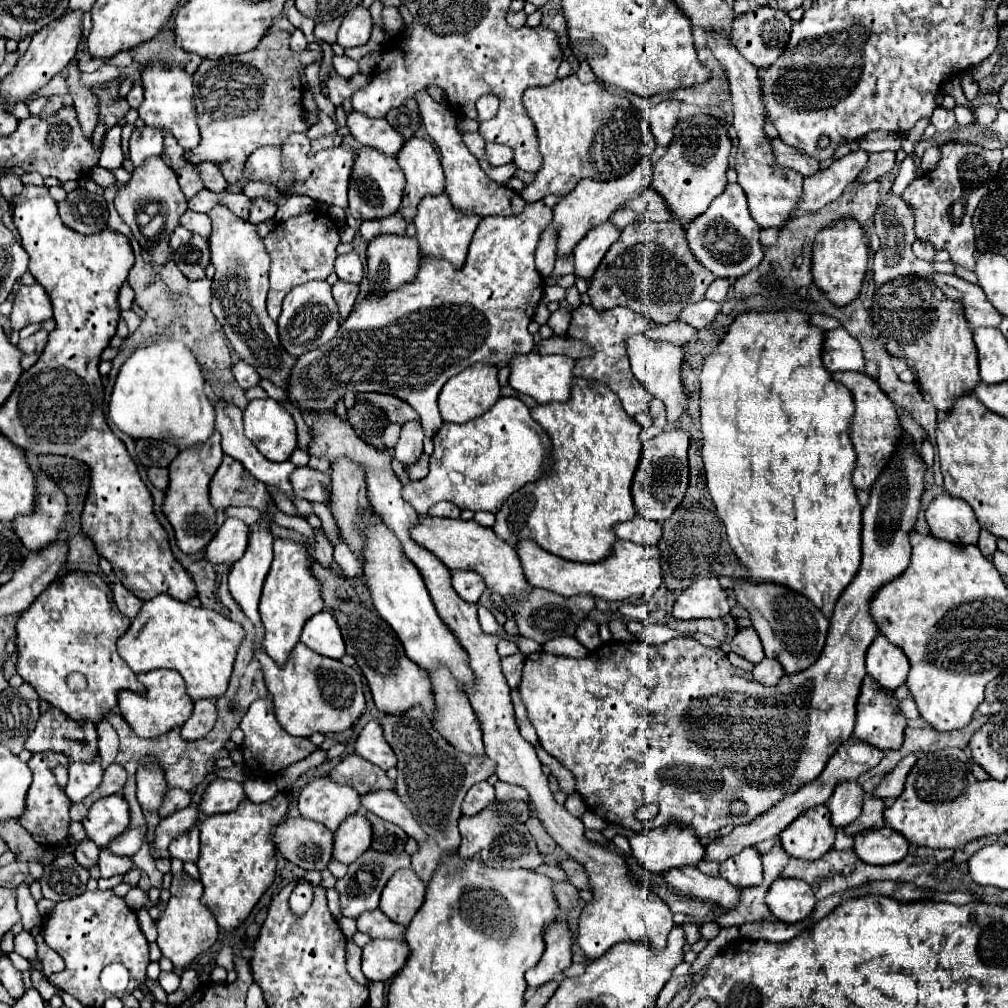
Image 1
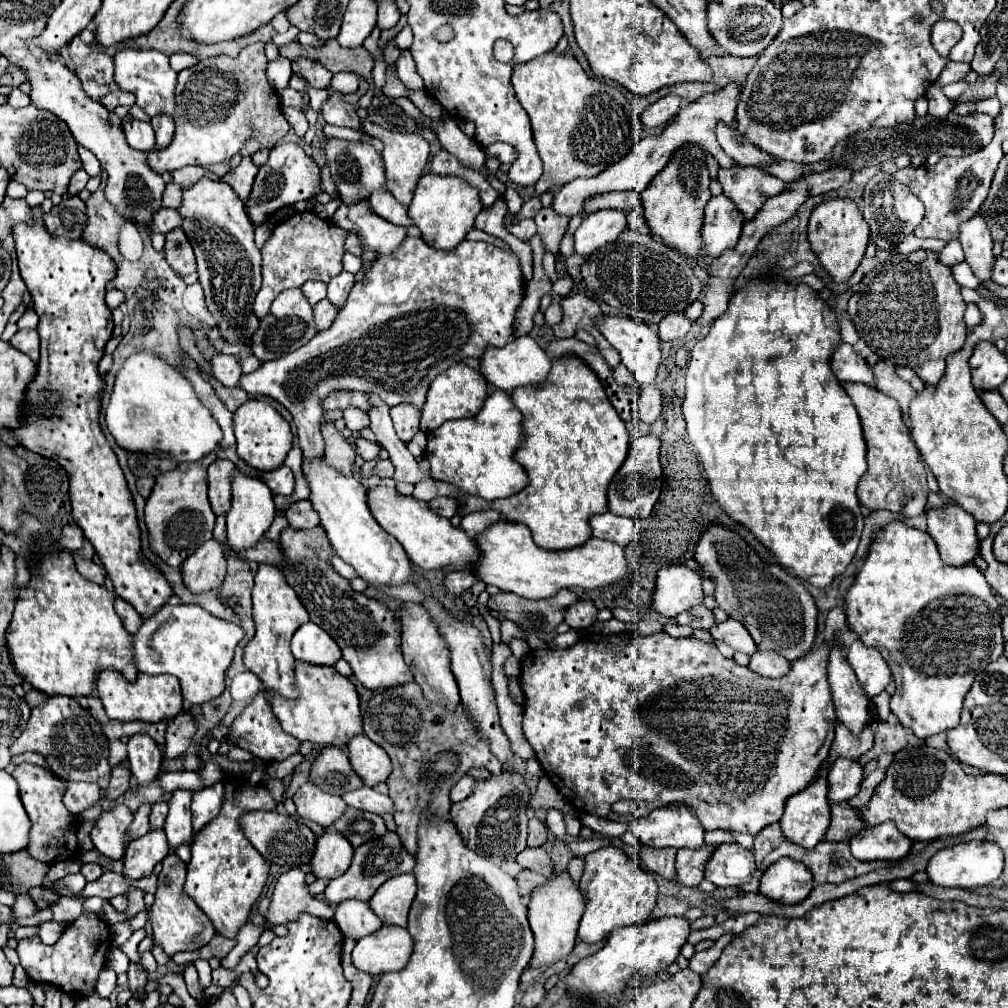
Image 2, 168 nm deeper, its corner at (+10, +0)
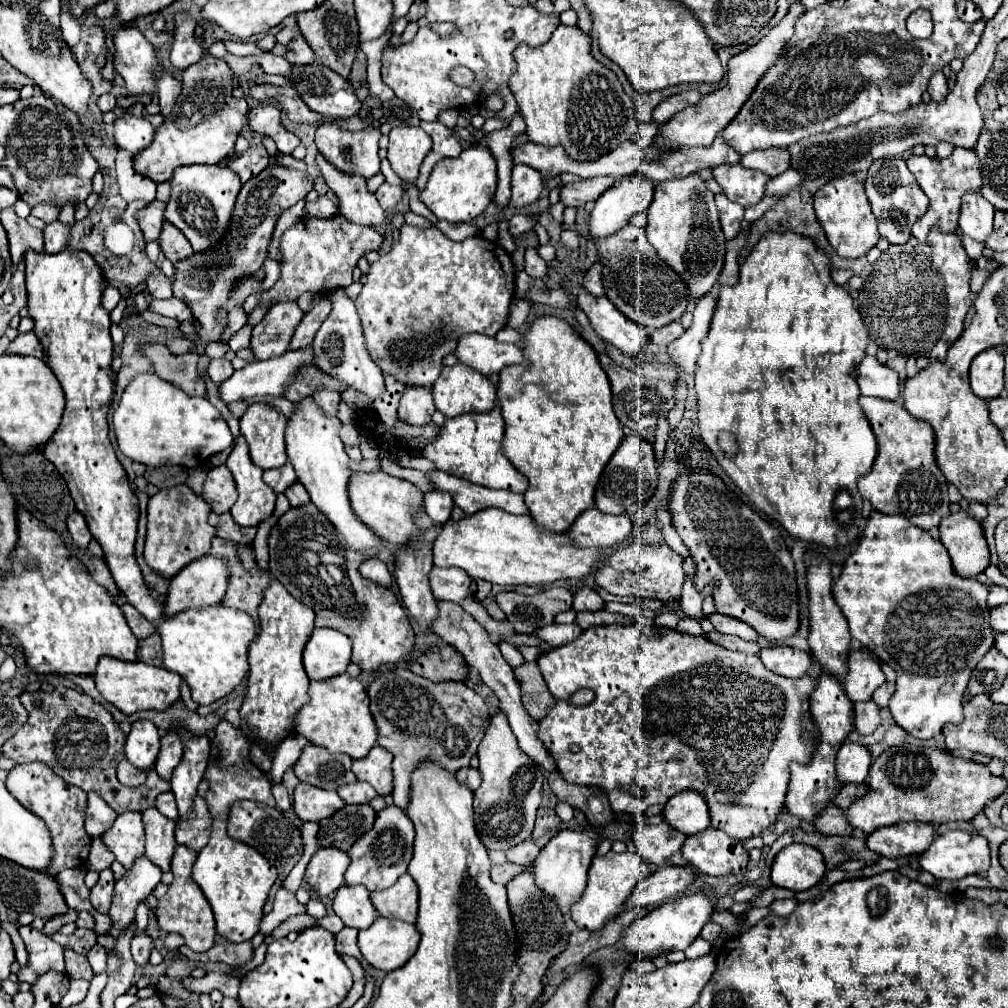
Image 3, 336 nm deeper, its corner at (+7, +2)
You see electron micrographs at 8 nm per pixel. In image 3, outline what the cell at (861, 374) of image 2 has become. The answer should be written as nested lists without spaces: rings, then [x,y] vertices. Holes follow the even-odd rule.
[[[866,357],[858,367],[860,393],[884,401],[900,401],[898,373],[882,365],[876,357]]]

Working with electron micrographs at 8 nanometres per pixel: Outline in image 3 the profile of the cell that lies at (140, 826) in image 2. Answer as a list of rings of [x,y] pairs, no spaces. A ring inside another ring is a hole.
[[[166,791],[162,793],[158,799],[156,799],[156,809],[170,817],[170,819],[178,819],[178,807],[176,807],[176,801],[174,801],[174,793],[172,791]]]

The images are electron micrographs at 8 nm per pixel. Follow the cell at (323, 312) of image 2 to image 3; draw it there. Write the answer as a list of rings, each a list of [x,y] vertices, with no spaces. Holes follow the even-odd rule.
[[[328,297],[318,299],[318,303],[304,315],[304,319],[300,321],[300,325],[296,327],[296,335],[292,335],[292,343],[290,343],[290,351],[298,351],[304,349],[312,343],[314,333],[318,331],[320,323],[326,319],[326,315],[332,311],[332,303]]]

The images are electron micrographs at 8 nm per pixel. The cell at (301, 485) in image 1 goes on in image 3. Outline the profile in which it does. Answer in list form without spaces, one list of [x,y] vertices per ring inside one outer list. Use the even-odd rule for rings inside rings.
[[[286,463],[278,469],[266,469],[264,471],[264,481],[276,491],[276,493],[284,493],[294,481],[296,481],[296,473],[292,463]]]

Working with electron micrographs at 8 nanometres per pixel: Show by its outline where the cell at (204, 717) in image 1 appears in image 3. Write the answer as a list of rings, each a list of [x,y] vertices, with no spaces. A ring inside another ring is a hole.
[[[168,733],[166,737],[160,739],[160,753],[156,757],[154,769],[162,779],[168,781],[180,759],[182,759],[182,739],[176,733]]]

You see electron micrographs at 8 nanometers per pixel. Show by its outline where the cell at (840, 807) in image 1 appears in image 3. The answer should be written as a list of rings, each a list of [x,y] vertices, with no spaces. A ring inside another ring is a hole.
[[[844,743],[836,757],[836,771],[842,783],[864,783],[870,769],[870,751],[862,743]]]

